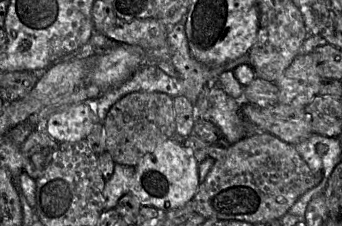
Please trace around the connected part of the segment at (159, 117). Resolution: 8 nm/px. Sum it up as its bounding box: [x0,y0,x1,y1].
[103,92,185,167]

